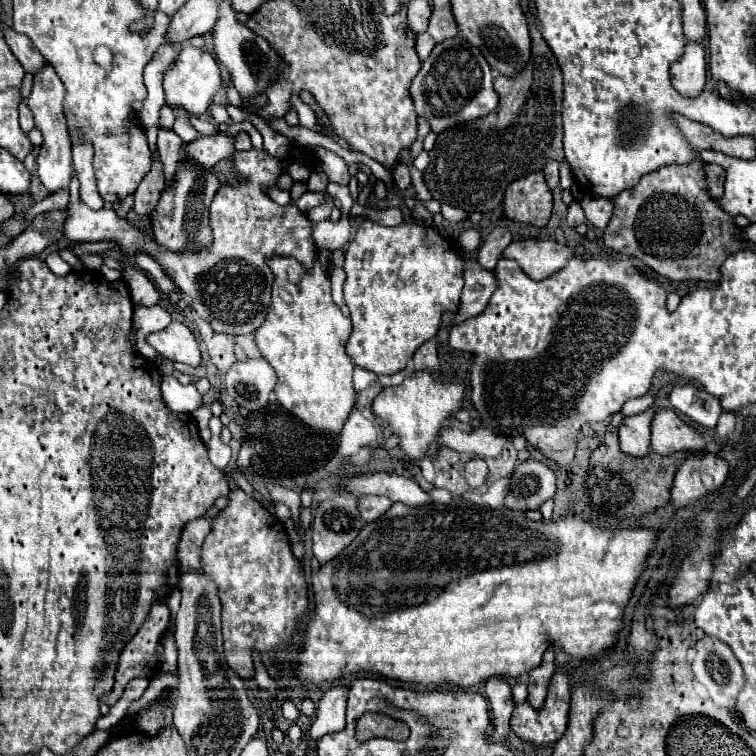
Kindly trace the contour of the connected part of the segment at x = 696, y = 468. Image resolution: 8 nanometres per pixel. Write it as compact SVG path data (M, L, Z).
M691 454L675 474L675 482L671 488L671 498L675 508L685 508L687 504L709 494L703 474L711 478L727 478L729 464L717 454Z

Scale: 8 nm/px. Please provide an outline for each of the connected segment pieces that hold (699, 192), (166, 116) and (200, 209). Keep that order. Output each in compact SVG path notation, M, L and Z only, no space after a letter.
M695 160L687 166L665 166L657 172L651 172L639 180L637 186L623 190L613 202L613 216L603 232L603 244L615 252L633 256L647 264L657 274L669 280L701 280L701 282L717 282L719 268L727 256L749 248L749 242L737 240L739 228L733 224L733 218L723 212L717 202L705 190L705 174L701 170L701 162Z
M163 106L161 110L161 116L159 116L159 124L157 128L163 128L163 130L171 130L173 128L173 122L175 122L175 114L169 106Z
M181 160L175 182L171 184L169 190L165 190L161 194L161 200L155 208L155 212L151 214L155 240L173 252L207 248L213 240L211 226L209 226L209 206L211 206L217 190L219 190L219 180L211 172L199 170L195 164Z

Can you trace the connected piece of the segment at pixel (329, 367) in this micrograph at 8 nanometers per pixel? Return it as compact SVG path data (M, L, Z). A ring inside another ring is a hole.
M271 256L267 264L273 272L271 308L267 312L265 322L255 330L255 342L263 358L277 372L277 386L275 386L277 400L283 408L287 408L291 414L295 414L301 422L305 422L313 430L339 434L349 412L355 406L355 390L351 382L355 364L345 352L345 344L351 334L351 320L331 300L331 282L325 270L321 268L319 260L315 260L315 266L311 270L305 270L291 256Z

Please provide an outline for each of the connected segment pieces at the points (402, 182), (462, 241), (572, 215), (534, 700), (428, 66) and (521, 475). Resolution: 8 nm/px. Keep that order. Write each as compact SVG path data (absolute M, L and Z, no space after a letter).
M401 162L394 169L392 176L400 191L406 190L411 185L411 175L409 169Z
M473 228L465 230L465 232L461 234L461 238L459 238L459 248L461 248L463 252L475 252L475 250L479 248L479 232L473 230Z
M573 202L573 204L569 206L567 224L569 224L569 228L575 228L575 226L577 226L577 224L581 224L581 222L585 222L585 214L583 214L583 208L581 208L581 204L579 204L579 202Z
M547 650L547 654L543 656L543 666L537 666L529 674L529 696L527 696L527 702L535 710L541 710L541 706L545 704L547 686L549 686L549 680L553 676L553 672L555 672L555 662L553 660L555 660L553 652Z
M459 36L443 40L431 52L431 56L421 62L421 70L411 82L411 94L415 100L417 116L429 120L433 132L443 132L459 122L469 122L493 112L499 104L499 96L493 88L493 74L475 46Z
M537 460L517 464L513 484L505 506L515 512L539 510L539 506L555 494L555 474L549 466Z

